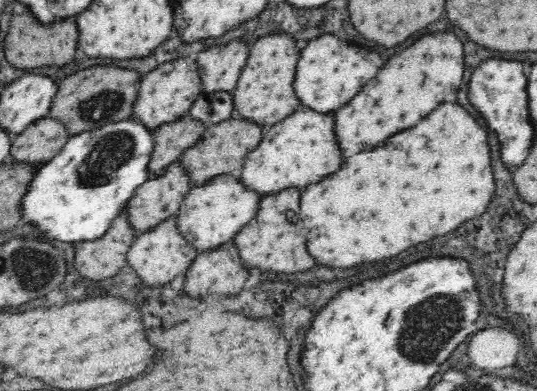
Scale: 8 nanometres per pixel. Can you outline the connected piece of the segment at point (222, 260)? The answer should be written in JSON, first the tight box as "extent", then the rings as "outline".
{"extent":[184,239,249,297],"outline":[[[232,239],[219,247],[198,252],[186,271],[184,293],[191,297],[211,293],[235,295],[243,289],[247,277],[249,271],[243,265]]]}

